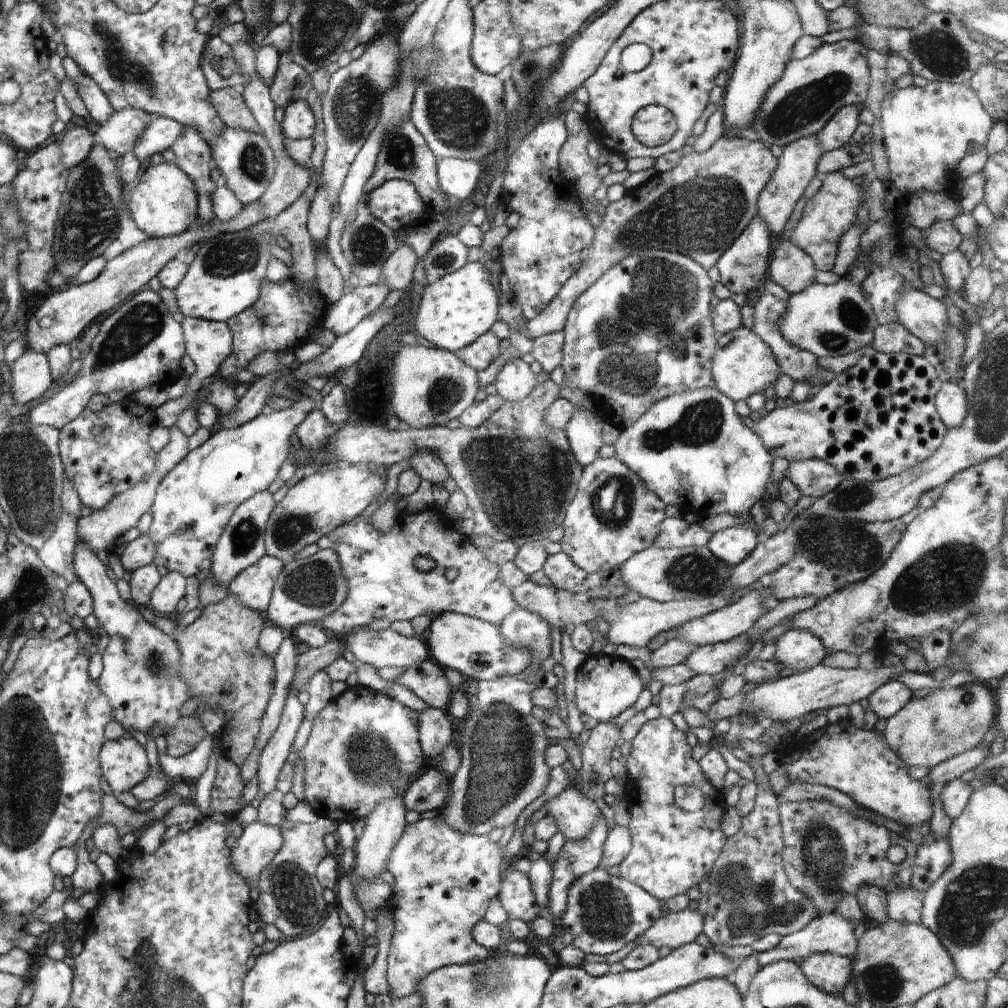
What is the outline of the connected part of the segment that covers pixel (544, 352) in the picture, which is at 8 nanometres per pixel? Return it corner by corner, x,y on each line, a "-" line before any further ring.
563,331
542,335
533,340
532,351
529,353
542,366
542,371
546,370
550,374
561,364
564,341

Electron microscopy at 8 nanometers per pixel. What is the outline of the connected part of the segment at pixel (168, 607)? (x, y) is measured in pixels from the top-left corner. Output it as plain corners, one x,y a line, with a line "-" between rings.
168,572
152,592
149,607
156,615
172,617
176,613
176,604
185,596
185,586
186,579
180,573

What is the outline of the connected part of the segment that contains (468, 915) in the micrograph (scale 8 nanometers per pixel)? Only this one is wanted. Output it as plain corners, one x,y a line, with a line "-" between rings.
438,812
438,816
436,817
431,819
418,819
412,824
406,824
406,826
397,846
391,850
386,870
386,878
392,884
393,891
392,896
390,896
385,904
385,908
391,913
394,923
387,958
387,981
389,982
391,996
394,999
403,999
404,997
413,995
419,990
419,984
423,981
423,978
432,974
438,968
442,968
442,966
479,963
488,959
492,952
480,946
473,939
472,929
477,922
483,920
490,901
499,893
502,885
500,871
505,867
502,864
503,849
499,849
496,843
492,842
487,835
459,833
444,820
441,812

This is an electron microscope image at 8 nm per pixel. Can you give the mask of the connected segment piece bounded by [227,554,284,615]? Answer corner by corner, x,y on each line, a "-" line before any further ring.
264,555
258,562
243,570
228,586
227,591
244,606
263,614
268,608
273,588
284,562

